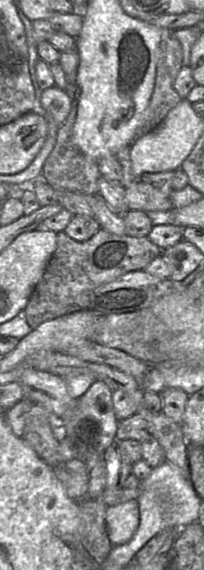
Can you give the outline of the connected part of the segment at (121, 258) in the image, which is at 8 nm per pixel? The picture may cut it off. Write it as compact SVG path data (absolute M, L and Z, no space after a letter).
M102 228L90 239L78 242L65 232L57 234L57 248L24 309L32 330L42 323L81 310L88 310L94 291L101 285L134 271L143 271L162 250L148 237L115 235Z

